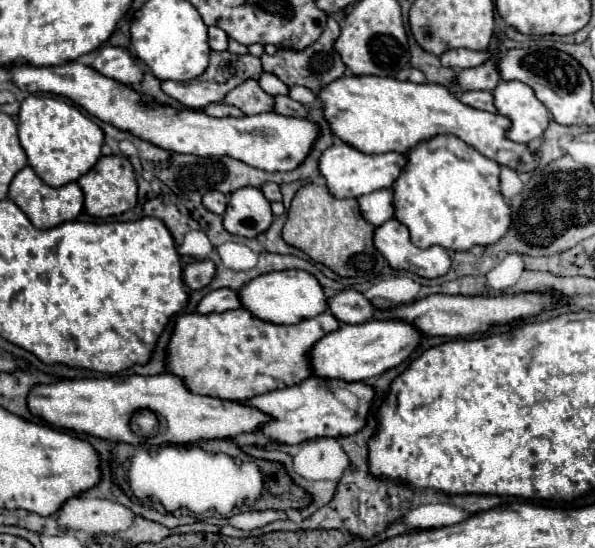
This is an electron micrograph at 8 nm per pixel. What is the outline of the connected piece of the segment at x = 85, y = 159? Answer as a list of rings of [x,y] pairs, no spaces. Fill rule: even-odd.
[[[30,95],[22,101],[18,113],[18,135],[30,167],[44,183],[52,187],[78,181],[78,177],[88,173],[88,169],[92,169],[92,165],[100,159],[100,149],[104,143],[102,129],[90,117],[62,99],[44,95]]]

